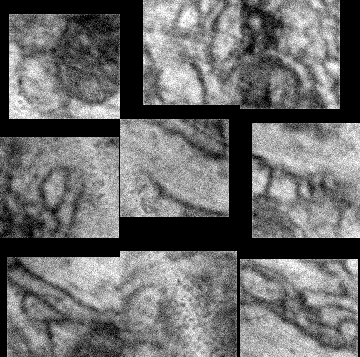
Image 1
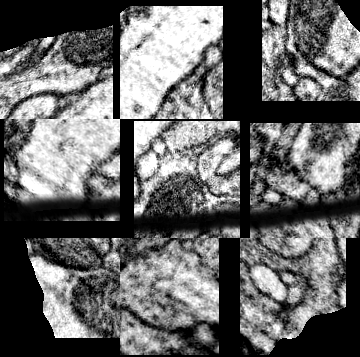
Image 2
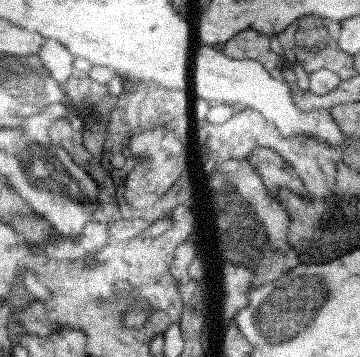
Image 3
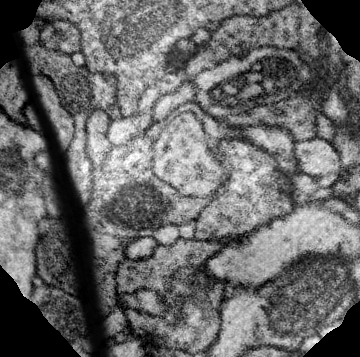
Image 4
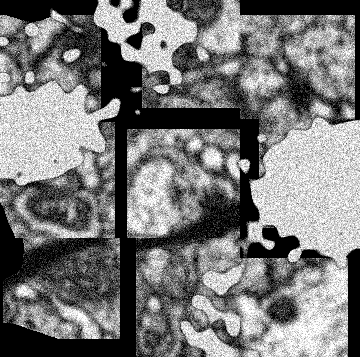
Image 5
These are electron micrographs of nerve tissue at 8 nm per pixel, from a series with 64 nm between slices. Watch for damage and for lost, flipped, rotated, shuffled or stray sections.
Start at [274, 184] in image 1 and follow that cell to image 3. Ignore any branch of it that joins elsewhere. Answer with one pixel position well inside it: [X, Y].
[59, 62]

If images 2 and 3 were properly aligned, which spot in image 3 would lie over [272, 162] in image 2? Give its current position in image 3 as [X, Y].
[102, 182]

